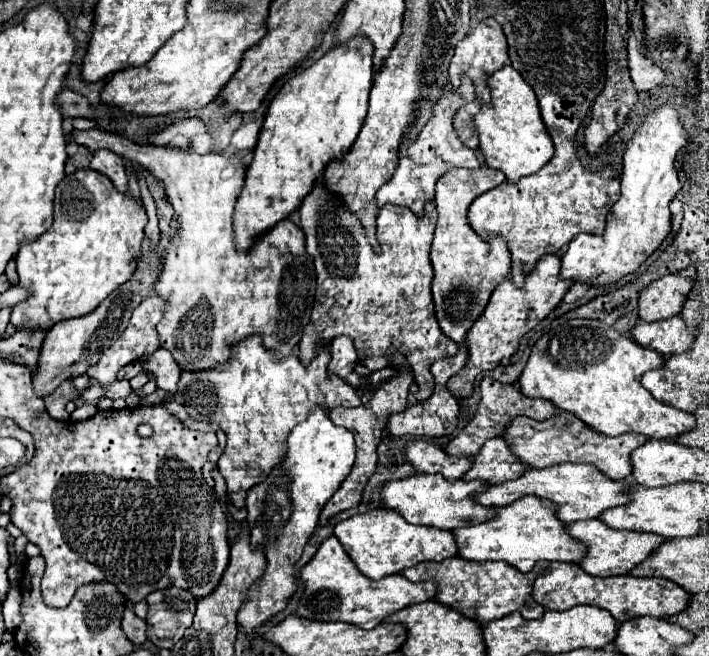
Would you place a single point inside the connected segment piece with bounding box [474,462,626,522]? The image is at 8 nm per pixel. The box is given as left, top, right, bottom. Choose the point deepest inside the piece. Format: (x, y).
(579, 492)

